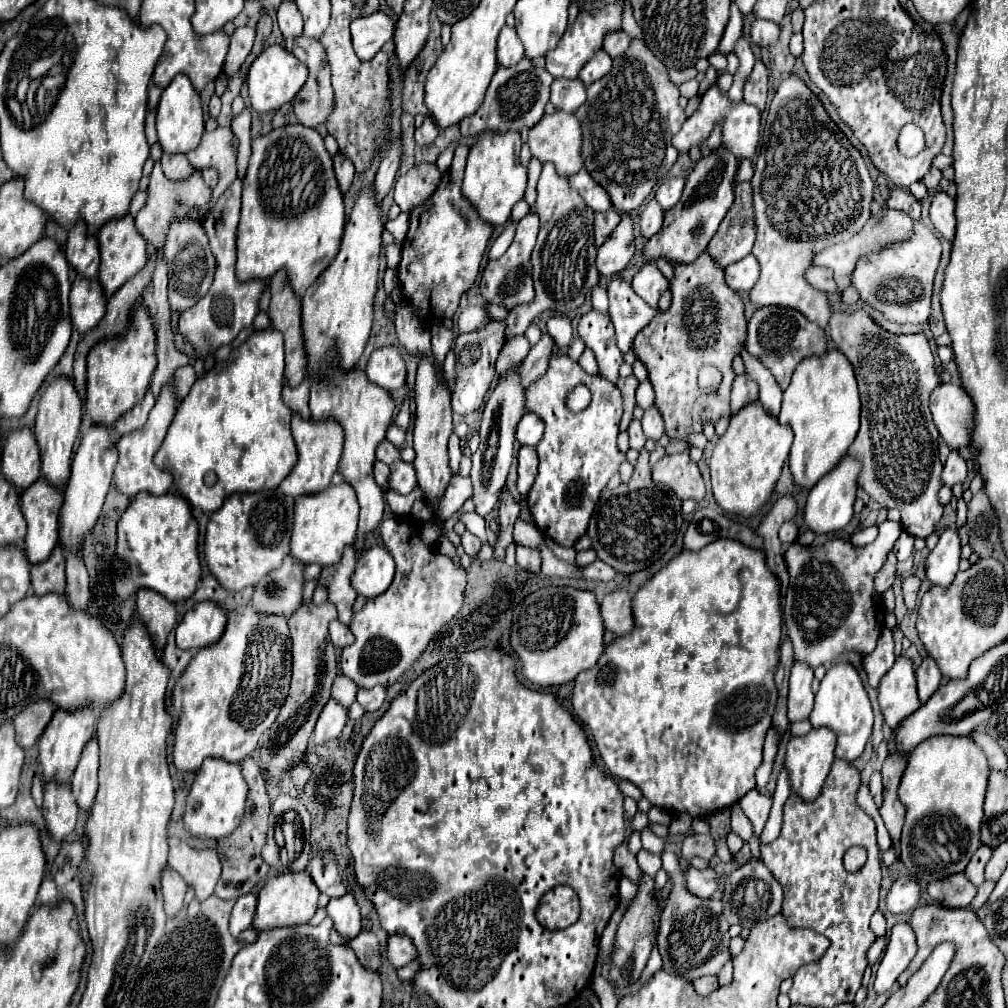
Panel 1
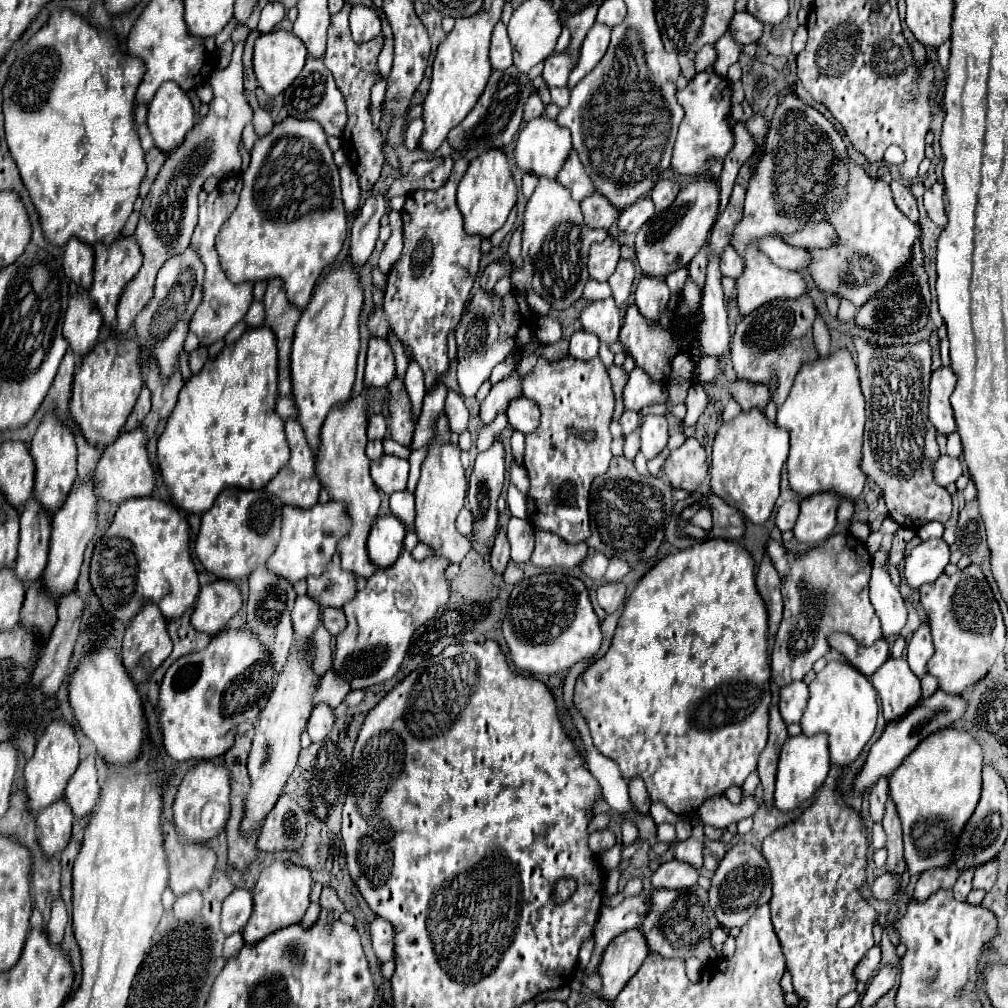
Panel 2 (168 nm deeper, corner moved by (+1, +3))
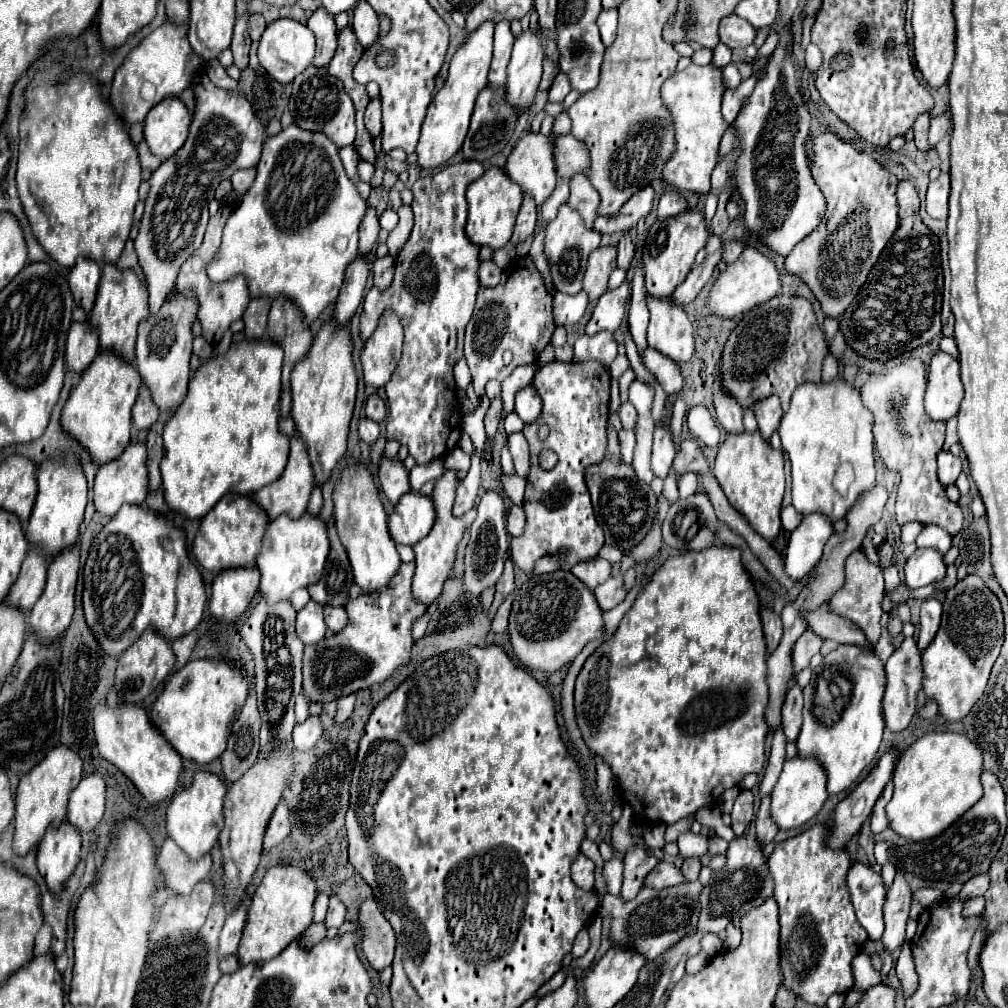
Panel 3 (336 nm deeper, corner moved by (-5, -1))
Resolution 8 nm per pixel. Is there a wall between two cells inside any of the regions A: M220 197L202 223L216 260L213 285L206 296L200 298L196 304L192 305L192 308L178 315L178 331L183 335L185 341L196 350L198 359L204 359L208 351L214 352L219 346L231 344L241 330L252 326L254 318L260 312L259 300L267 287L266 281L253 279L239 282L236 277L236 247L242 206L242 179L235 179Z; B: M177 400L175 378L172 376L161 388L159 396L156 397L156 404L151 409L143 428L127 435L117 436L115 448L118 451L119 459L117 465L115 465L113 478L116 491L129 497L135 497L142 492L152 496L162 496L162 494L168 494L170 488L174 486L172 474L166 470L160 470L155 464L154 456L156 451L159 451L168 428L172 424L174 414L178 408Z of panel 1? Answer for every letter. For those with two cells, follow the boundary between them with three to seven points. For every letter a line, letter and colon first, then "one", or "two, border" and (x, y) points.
A: one
B: one

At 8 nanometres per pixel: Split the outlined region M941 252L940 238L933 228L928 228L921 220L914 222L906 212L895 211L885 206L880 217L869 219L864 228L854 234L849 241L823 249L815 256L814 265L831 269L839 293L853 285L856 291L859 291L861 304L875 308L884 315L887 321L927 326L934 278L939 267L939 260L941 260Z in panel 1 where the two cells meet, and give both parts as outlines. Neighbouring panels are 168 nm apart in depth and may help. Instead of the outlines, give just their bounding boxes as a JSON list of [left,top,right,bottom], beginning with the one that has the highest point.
[[814,206,914,293],[852,220,941,326]]

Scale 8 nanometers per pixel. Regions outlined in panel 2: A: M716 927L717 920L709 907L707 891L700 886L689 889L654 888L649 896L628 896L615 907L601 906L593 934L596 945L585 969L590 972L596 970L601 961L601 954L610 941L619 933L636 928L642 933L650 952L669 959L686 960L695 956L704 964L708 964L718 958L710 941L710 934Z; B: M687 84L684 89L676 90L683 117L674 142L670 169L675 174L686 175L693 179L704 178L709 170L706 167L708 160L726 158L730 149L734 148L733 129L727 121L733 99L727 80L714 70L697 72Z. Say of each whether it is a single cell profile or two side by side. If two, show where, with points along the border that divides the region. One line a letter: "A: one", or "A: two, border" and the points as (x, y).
A: two, border (647, 896), (648, 908), (642, 914), (638, 927)
B: one

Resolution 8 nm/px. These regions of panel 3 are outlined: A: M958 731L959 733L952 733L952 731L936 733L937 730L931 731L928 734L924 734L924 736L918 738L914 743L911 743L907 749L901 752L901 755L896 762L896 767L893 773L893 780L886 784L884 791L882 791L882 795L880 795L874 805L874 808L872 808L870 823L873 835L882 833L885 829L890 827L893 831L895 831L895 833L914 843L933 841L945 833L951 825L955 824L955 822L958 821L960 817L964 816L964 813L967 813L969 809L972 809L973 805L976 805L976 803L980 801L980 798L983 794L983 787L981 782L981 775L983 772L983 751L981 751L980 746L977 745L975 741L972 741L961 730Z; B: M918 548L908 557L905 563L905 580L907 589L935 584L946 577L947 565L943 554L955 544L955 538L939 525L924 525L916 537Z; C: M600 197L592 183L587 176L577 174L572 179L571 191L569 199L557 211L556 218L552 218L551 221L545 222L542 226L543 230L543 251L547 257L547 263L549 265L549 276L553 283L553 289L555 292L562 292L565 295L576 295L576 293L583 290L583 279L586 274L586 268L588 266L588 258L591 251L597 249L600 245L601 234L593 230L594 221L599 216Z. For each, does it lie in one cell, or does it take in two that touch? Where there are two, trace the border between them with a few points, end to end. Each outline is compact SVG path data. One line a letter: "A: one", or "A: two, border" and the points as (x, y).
A: two, border (892, 781), (892, 793), (884, 807), (890, 826)
B: two, border (918, 548), (932, 547), (943, 553)
C: two, border (567, 201), (583, 223), (592, 229)

